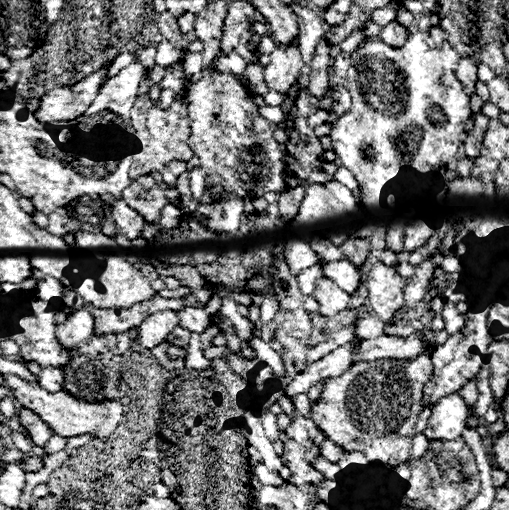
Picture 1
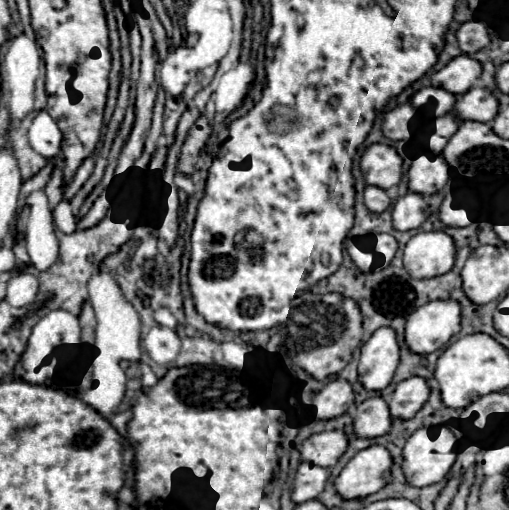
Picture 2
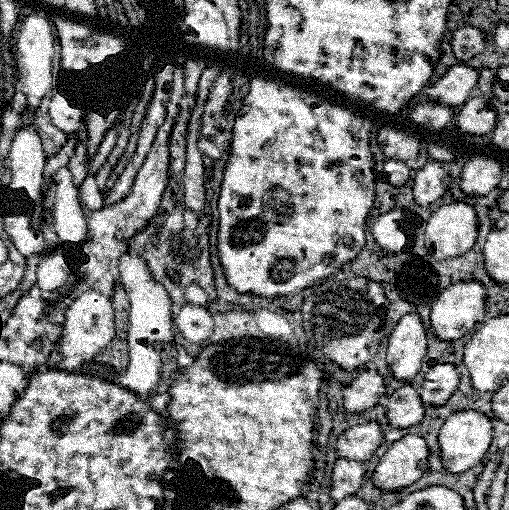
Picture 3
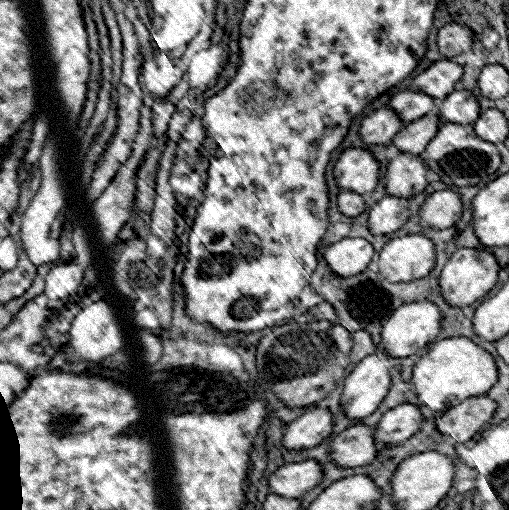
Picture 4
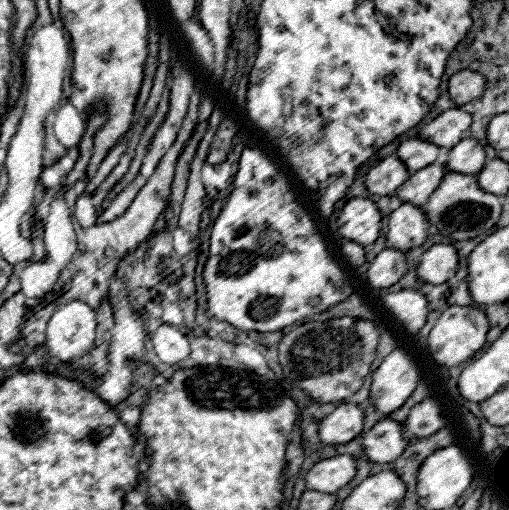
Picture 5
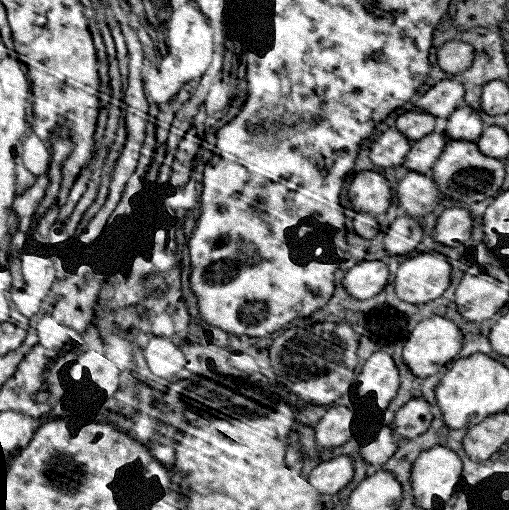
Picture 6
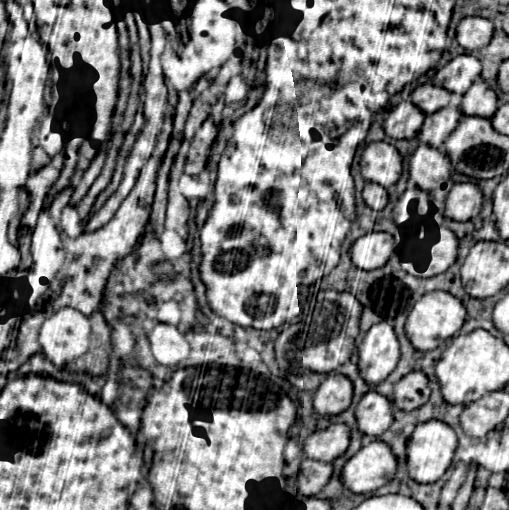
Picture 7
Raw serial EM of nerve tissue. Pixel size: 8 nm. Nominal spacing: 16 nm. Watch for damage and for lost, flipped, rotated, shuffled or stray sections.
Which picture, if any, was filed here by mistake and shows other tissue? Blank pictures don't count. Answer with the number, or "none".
1

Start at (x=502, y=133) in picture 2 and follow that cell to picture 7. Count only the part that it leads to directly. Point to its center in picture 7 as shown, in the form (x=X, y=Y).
(x=508, y=120)

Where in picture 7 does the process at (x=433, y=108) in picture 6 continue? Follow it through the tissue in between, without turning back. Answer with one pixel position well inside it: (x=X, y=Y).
(x=457, y=76)

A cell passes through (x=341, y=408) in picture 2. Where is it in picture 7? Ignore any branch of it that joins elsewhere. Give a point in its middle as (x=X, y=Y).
(x=336, y=395)

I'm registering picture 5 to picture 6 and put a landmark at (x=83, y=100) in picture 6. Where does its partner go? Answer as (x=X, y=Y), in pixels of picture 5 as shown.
(x=128, y=70)

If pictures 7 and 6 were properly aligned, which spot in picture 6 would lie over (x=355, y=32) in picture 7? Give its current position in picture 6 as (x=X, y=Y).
(x=337, y=62)

